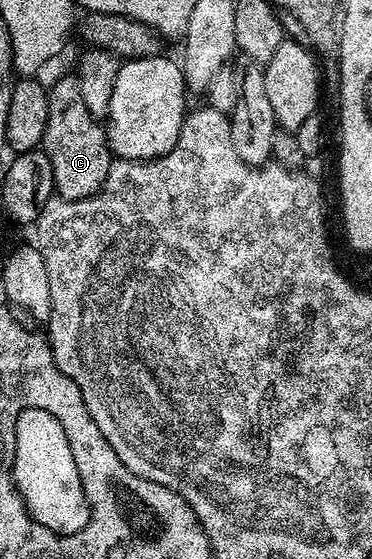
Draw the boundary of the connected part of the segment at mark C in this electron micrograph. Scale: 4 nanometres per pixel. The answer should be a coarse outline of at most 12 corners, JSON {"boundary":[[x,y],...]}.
{"boundary":[[79,75],[50,84],[55,195],[90,198],[114,159]]}

